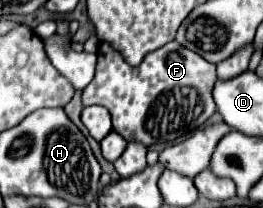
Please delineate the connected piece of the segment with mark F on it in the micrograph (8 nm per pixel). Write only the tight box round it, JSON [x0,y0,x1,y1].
[81,41,217,147]

